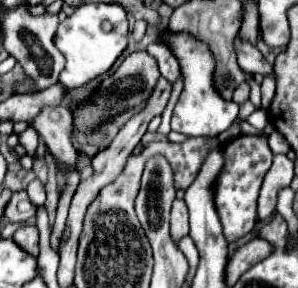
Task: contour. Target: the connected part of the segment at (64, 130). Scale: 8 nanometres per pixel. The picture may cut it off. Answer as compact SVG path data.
M45 106L35 118L27 122L49 146L49 152L65 164L75 166L77 150L71 144L71 114L63 106Z

